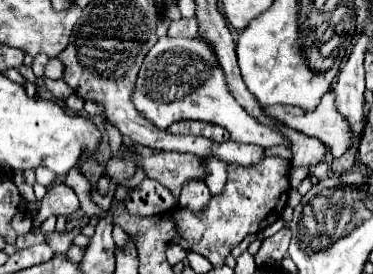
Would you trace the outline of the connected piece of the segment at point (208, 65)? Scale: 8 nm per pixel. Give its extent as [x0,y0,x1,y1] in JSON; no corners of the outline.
[132,37,290,147]

